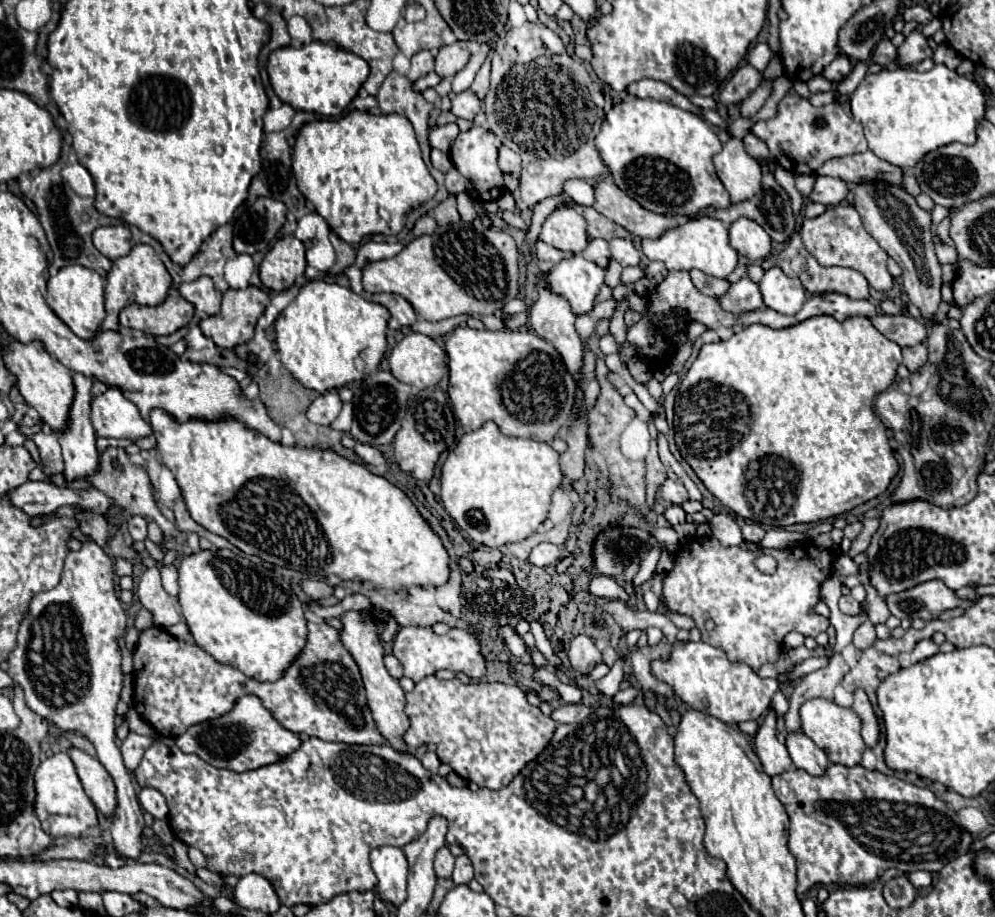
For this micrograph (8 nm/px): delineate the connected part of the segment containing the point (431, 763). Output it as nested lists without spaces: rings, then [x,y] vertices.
[[[427,751],[424,757],[421,759],[421,762],[427,770],[433,774],[438,774],[440,761],[434,751]]]

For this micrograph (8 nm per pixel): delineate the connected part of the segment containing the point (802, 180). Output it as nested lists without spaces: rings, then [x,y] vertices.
[[[796,174],[796,188],[800,190],[800,194],[806,198],[808,202],[808,196],[812,192],[812,176],[802,176],[802,174]]]

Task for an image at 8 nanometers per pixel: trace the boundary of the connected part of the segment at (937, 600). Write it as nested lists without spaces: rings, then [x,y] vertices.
[[[930,580],[922,586],[914,586],[904,590],[902,594],[890,594],[886,604],[894,616],[902,618],[922,618],[926,622],[936,620],[944,610],[964,608],[964,600],[960,600],[944,582]]]

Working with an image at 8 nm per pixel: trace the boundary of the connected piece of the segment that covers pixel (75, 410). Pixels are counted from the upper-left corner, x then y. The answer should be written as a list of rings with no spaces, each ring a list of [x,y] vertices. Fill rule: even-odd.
[[[74,374],[74,388],[76,388],[76,396],[74,396],[74,404],[70,410],[70,422],[68,428],[58,434],[60,438],[60,446],[62,446],[62,456],[64,456],[64,478],[66,482],[74,482],[74,480],[82,480],[92,476],[98,470],[98,452],[96,452],[96,436],[94,436],[94,428],[90,422],[90,404],[92,404],[92,388],[94,378],[82,376],[82,374]]]

